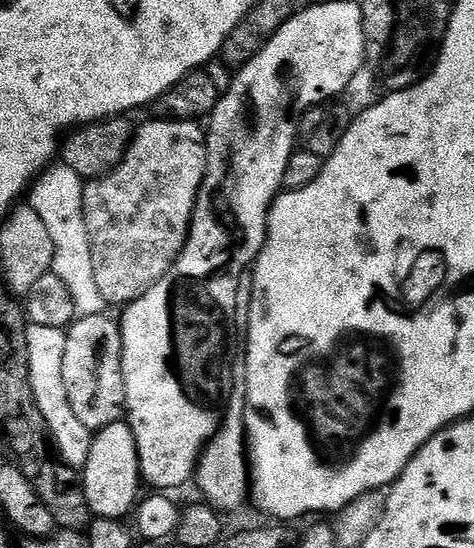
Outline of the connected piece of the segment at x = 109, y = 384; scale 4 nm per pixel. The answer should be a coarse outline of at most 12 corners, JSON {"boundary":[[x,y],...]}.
{"boundary":[[77,317],[63,387],[90,431],[126,412],[120,324]]}

